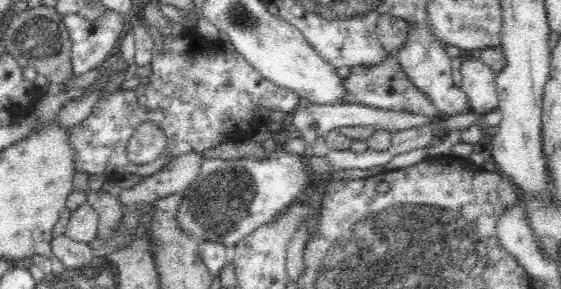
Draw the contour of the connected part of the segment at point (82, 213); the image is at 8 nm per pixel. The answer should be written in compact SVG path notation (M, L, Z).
M84 202L71 210L65 236L76 242L90 243L97 238L98 214L88 203Z

